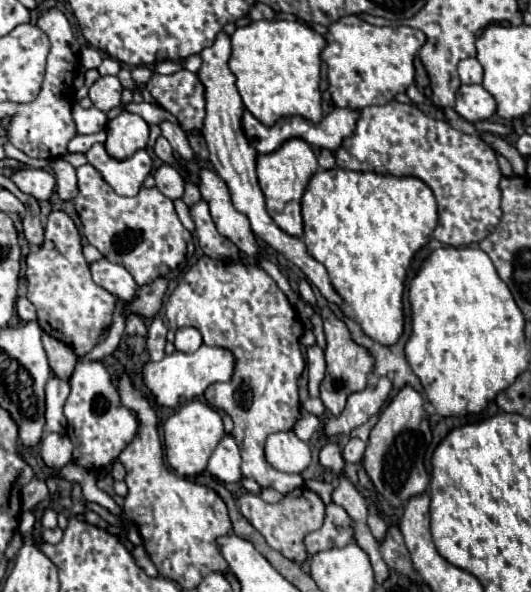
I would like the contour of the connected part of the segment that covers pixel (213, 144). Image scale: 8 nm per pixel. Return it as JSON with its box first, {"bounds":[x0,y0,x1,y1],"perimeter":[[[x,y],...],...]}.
{"bounds":[197,33,341,305],"perimeter":[[[219,33],[215,43],[209,49],[201,51],[203,65],[201,65],[199,73],[197,73],[197,77],[205,87],[205,121],[203,121],[201,133],[203,133],[207,149],[209,149],[209,163],[219,173],[219,177],[225,179],[225,183],[227,183],[227,187],[231,191],[231,199],[233,199],[235,209],[249,217],[253,233],[259,239],[263,239],[267,245],[271,245],[275,251],[283,253],[289,261],[293,261],[311,279],[311,283],[321,291],[323,297],[327,297],[329,301],[341,305],[341,297],[333,291],[333,287],[329,283],[327,269],[307,253],[307,247],[305,247],[303,239],[291,237],[285,231],[281,231],[275,225],[275,221],[269,217],[267,209],[265,209],[265,195],[263,195],[263,191],[261,191],[261,187],[257,183],[257,175],[255,175],[257,151],[253,149],[253,145],[247,139],[247,135],[243,131],[243,125],[241,125],[241,117],[243,117],[245,107],[243,107],[241,95],[239,95],[237,87],[235,87],[235,77],[227,67],[229,55],[231,55],[231,43],[229,43],[229,37],[225,33]]]}

